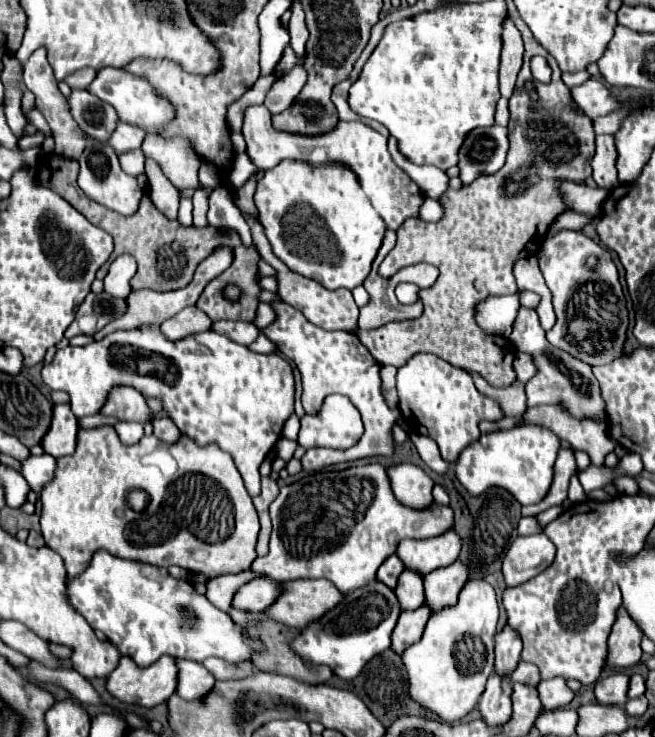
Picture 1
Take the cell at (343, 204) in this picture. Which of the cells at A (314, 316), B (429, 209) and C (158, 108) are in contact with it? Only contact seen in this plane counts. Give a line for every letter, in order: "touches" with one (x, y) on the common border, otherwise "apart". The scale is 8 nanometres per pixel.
A: touches (291, 269)
B: apart
C: apart

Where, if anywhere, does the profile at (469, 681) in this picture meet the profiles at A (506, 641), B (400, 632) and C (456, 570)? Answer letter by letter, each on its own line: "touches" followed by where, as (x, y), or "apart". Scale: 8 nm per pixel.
A: touches (494, 653)
B: touches (420, 637)
C: touches (455, 602)

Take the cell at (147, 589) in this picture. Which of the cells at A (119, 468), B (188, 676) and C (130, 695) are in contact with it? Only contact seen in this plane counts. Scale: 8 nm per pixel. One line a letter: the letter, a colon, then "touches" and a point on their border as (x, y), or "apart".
A: touches (117, 557)
B: touches (188, 659)
C: touches (147, 665)

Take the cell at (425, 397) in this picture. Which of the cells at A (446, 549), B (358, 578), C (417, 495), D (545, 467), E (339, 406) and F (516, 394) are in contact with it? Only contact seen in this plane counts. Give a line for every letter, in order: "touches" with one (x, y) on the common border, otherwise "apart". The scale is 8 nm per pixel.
A: apart
B: apart
C: apart
D: touches (464, 447)
E: apart
F: touches (486, 395)

